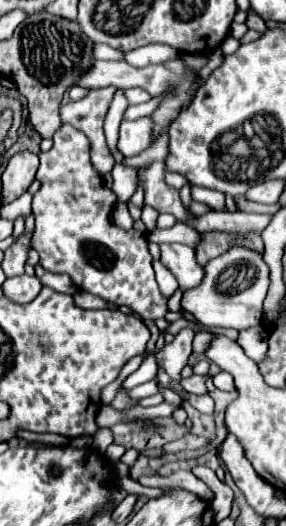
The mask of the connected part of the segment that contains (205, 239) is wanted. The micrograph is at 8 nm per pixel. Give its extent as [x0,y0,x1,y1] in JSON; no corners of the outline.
[196,231,264,267]

